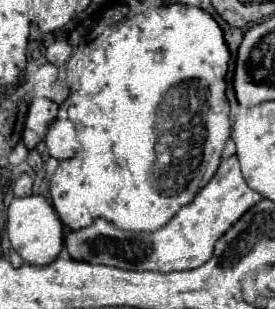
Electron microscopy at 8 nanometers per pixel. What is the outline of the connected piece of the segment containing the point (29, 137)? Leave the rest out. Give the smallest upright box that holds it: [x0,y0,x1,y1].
[22,97,60,150]

